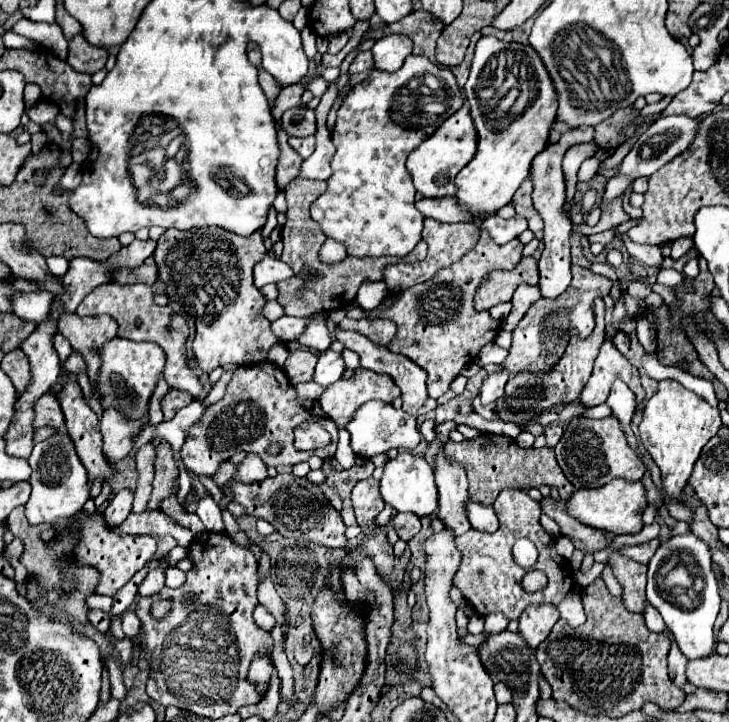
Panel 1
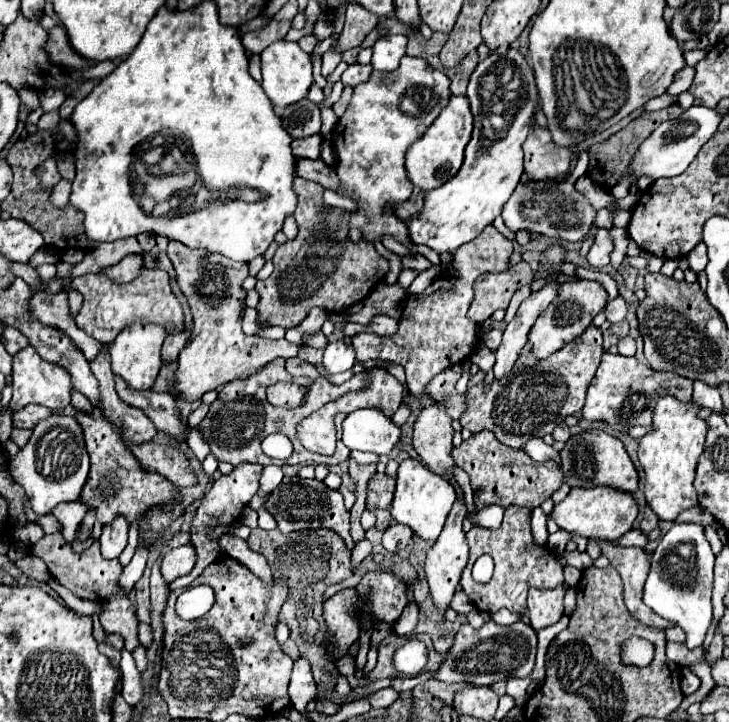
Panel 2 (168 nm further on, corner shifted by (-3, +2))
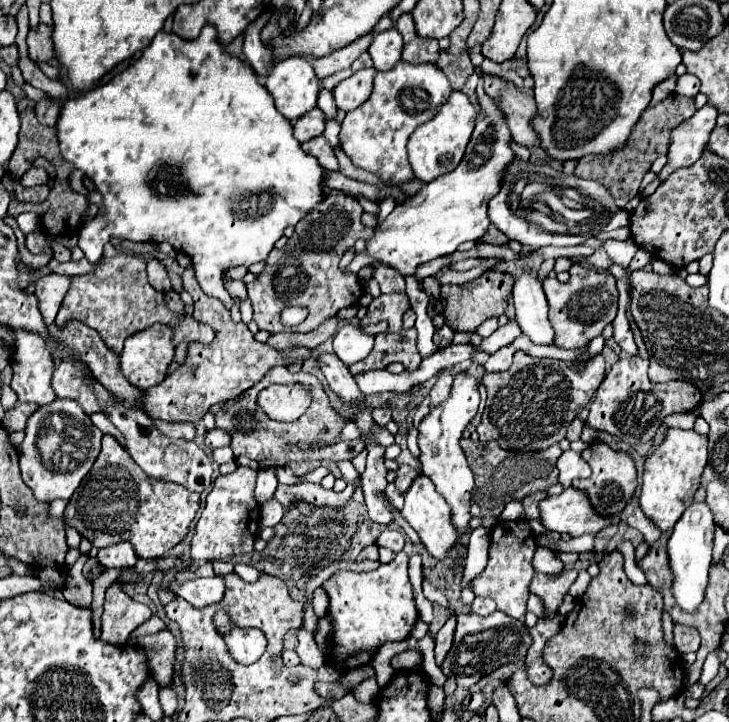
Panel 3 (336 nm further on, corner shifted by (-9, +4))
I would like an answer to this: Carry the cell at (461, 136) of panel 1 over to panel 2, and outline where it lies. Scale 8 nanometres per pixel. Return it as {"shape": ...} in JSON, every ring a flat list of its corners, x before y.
{"shape":[[451,95,447,107,429,125,425,135,407,149,405,171,407,171,407,177,411,179,411,183,421,187,423,191,429,191,433,187,441,187,441,183,445,183,445,179,449,179,449,175,455,175,457,167,461,167,465,143,469,143,469,139,471,139,471,129,473,129,473,115,469,109,469,99]]}

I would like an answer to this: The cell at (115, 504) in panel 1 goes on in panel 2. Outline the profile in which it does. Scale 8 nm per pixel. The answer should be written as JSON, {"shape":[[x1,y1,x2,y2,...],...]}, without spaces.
{"shape":[[117,517,109,527,103,527,99,545,105,559,117,559,123,553,127,545,127,523,123,517]]}

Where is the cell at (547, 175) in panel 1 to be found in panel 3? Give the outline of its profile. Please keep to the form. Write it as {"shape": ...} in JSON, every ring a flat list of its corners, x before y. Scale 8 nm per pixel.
{"shape":[[485,75,485,91,503,109,513,139,527,149,539,147,539,135,531,127,531,119,537,113,533,97,521,93,513,83,507,83,505,79,491,75]]}

